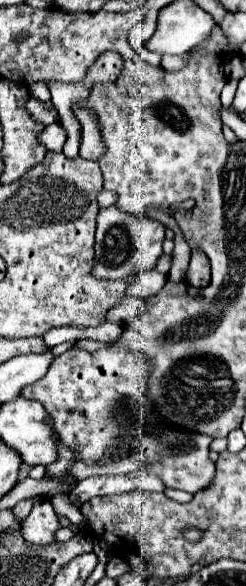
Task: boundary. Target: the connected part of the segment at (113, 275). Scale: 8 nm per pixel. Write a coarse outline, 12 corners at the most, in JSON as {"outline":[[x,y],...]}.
{"outline":[[117,206],[97,216],[93,276],[125,280],[155,270],[157,220]]}

